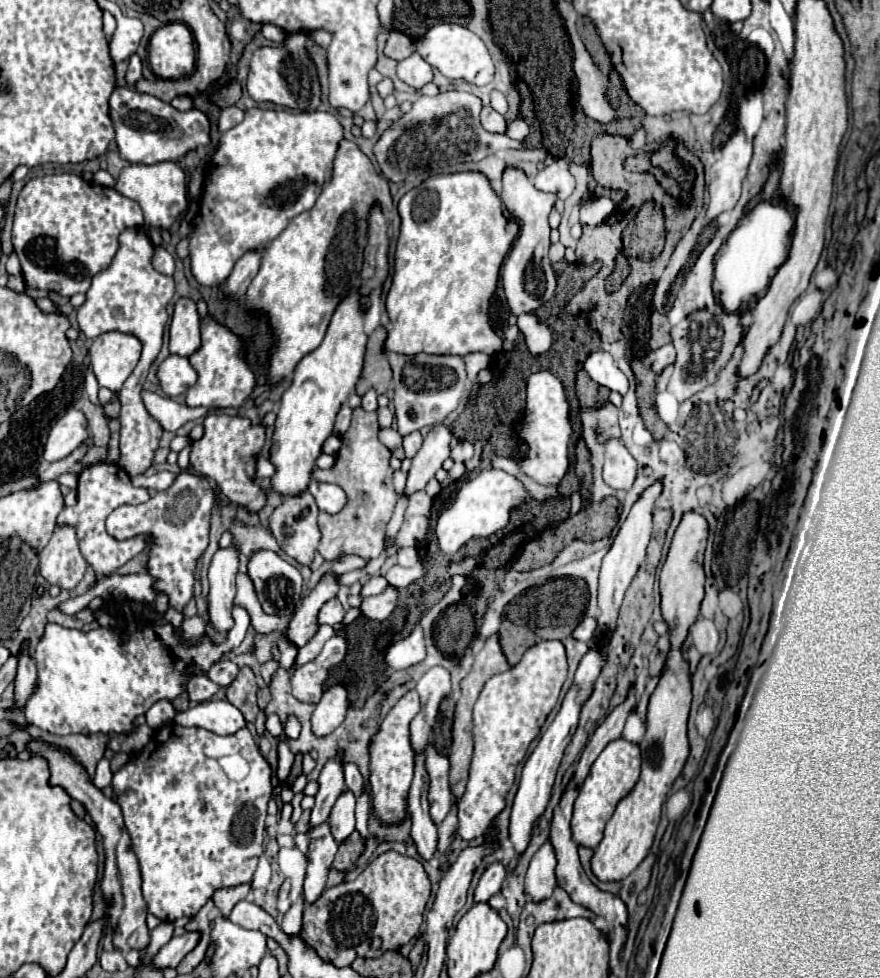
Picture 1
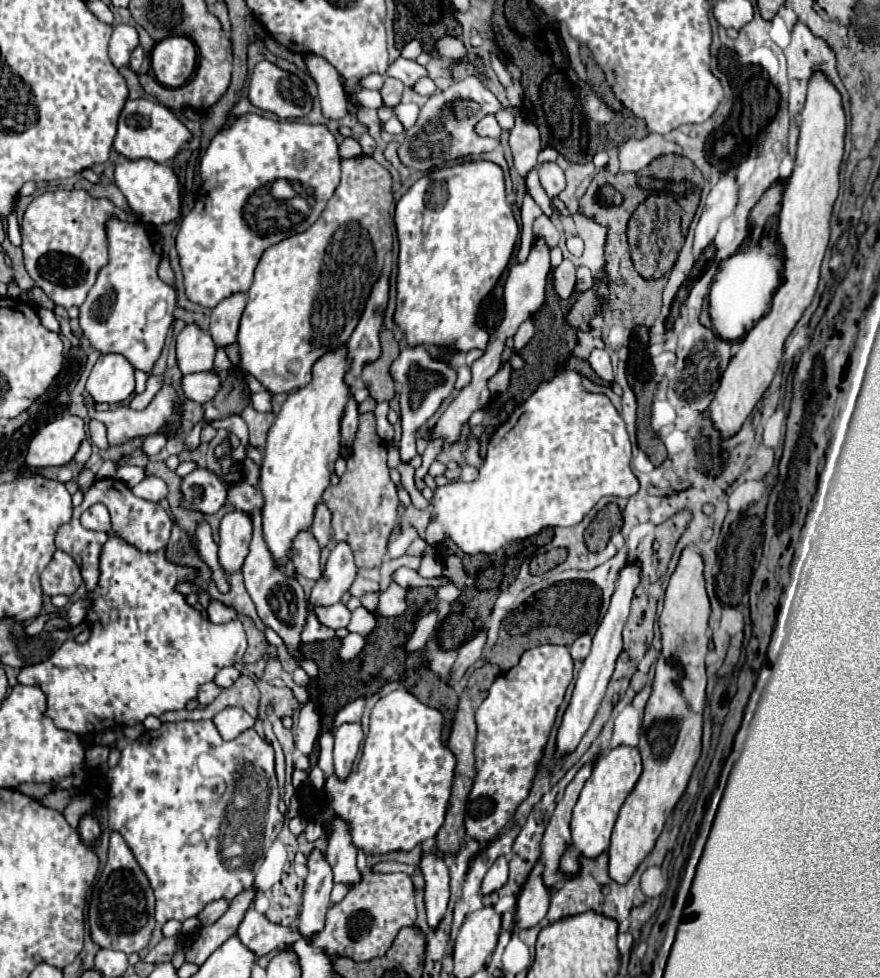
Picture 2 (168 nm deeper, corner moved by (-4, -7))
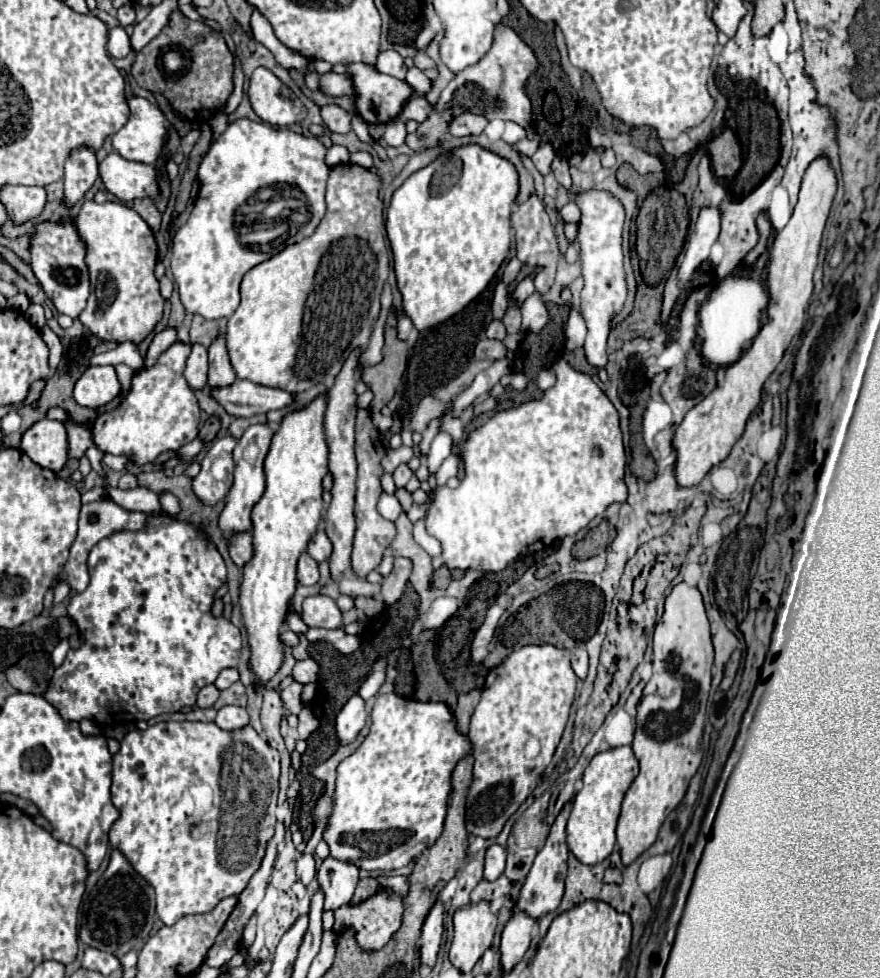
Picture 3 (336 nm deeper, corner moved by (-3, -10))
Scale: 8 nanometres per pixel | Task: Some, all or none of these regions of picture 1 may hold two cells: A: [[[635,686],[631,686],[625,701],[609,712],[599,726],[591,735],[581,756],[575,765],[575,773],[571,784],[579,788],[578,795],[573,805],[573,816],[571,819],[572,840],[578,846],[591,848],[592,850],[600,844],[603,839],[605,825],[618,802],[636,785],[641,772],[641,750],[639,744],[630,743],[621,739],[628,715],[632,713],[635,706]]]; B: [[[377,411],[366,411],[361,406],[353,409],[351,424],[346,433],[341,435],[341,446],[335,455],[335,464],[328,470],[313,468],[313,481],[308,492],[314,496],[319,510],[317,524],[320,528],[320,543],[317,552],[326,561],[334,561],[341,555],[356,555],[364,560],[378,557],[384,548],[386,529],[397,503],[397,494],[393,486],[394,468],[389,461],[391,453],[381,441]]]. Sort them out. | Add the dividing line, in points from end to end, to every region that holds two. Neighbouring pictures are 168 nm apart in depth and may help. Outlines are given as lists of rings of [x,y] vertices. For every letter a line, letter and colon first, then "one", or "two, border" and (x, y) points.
A: two, border (620, 738), (612, 740), (597, 755), (579, 787)
B: two, border (313, 480), (336, 484), (343, 491), (346, 498), (345, 503), (338, 512), (319, 512)

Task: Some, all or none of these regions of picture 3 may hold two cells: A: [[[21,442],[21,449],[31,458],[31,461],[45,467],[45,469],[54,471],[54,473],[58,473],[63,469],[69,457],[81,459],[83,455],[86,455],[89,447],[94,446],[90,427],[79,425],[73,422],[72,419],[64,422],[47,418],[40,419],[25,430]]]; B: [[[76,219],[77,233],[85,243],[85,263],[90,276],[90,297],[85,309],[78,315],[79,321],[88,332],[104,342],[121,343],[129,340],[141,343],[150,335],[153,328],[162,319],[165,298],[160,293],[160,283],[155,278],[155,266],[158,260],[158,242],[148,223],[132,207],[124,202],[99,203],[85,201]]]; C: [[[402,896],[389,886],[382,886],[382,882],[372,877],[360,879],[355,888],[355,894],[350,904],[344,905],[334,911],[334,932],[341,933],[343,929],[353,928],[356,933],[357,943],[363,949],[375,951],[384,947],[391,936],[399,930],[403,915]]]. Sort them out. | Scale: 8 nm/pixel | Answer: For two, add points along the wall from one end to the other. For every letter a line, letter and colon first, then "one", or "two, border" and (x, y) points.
A: two, border (63, 422), (62, 424), (66, 432), (67, 454), (69, 456)
B: one
C: two, border (385, 887), (361, 902), (349, 904)

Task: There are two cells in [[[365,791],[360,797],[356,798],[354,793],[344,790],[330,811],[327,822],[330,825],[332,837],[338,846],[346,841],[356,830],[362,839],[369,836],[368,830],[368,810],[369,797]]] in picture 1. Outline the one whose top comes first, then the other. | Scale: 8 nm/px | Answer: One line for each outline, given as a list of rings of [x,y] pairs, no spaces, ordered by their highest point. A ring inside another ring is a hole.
[[[344,790],[332,806],[327,822],[338,846],[355,831],[356,801],[354,793]]]
[[[365,791],[360,797],[357,798],[355,807],[355,830],[358,831],[362,839],[369,836],[368,830],[368,810],[369,810],[369,797],[368,792]]]

